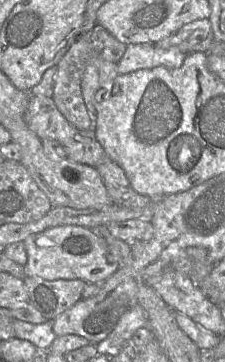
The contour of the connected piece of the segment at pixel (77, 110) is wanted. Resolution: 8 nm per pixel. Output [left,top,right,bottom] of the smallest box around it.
[52,24,126,131]

